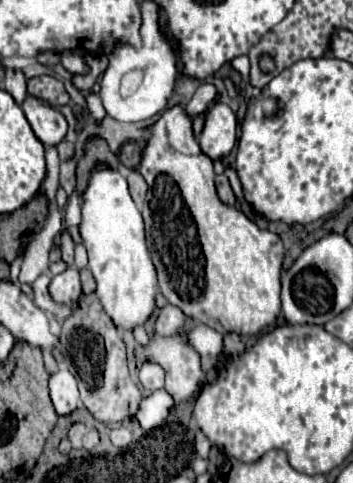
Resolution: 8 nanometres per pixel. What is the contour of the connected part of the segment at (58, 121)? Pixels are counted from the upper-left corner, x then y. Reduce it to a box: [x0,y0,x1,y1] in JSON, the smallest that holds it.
[22,94,68,144]

